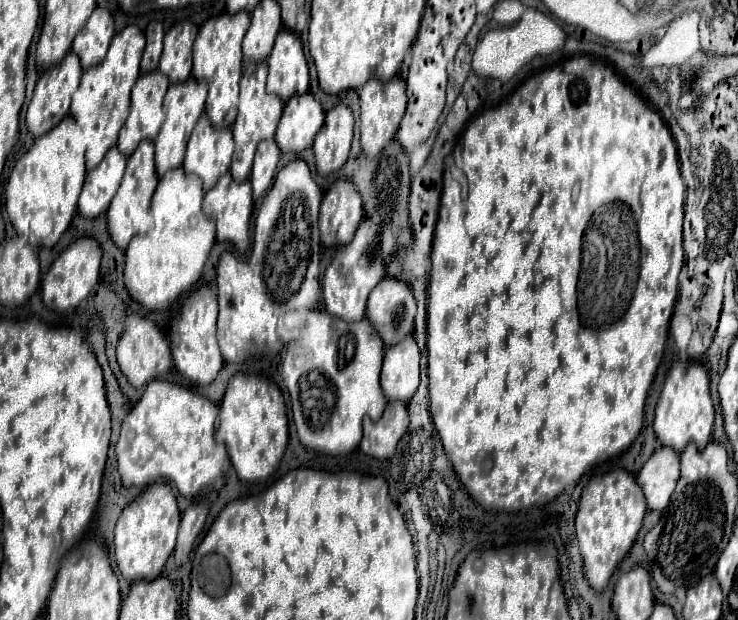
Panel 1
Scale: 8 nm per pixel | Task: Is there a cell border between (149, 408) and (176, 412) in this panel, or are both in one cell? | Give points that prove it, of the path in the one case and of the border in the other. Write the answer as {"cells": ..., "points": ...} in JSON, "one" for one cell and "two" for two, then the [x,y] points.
{"cells":"one","points":[[167,415]]}

